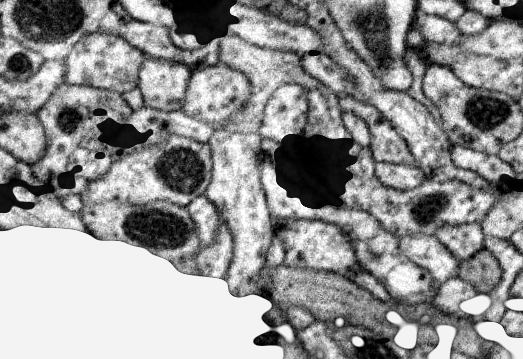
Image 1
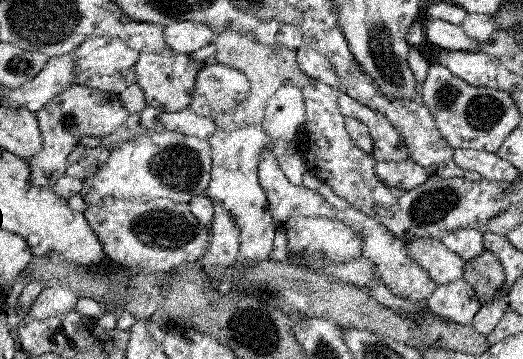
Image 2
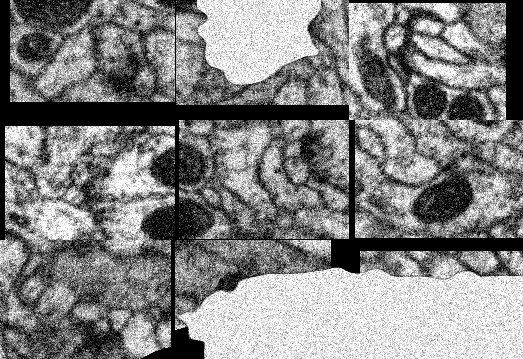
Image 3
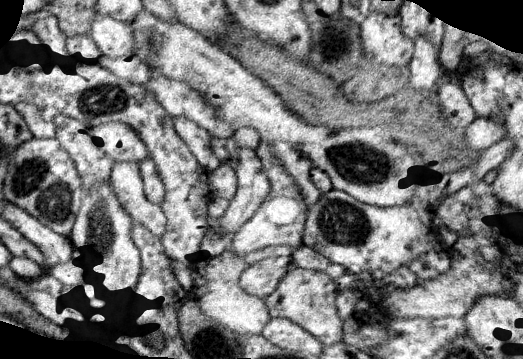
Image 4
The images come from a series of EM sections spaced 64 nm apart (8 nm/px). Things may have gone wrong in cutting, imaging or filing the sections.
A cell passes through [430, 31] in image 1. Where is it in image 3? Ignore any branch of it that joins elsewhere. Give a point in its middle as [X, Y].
[436, 48]

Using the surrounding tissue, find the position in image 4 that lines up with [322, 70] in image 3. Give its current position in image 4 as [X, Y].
[176, 253]

